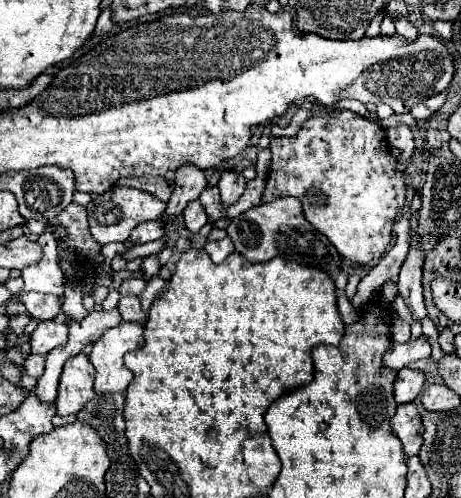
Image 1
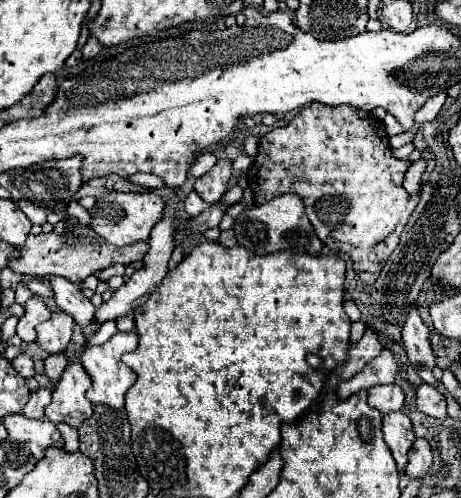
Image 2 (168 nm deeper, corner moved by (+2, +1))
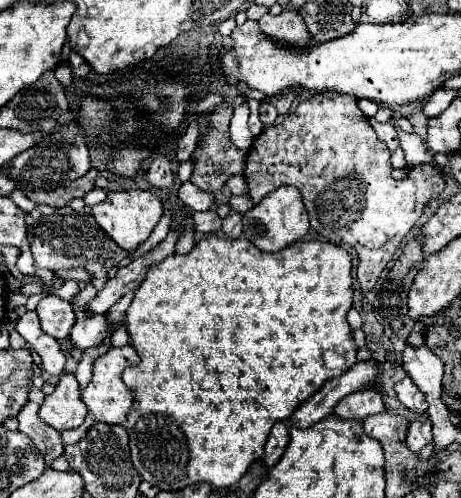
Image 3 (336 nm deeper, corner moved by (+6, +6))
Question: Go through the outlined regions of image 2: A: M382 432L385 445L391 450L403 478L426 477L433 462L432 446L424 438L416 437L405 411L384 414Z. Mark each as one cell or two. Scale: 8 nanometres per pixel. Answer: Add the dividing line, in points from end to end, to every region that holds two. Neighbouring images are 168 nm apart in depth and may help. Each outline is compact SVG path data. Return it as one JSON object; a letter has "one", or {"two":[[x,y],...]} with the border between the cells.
{"A":{"two":[[416,437],[409,446],[402,473]]}}

